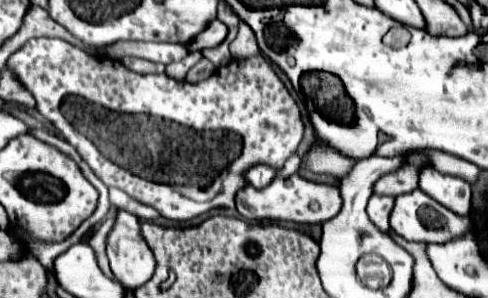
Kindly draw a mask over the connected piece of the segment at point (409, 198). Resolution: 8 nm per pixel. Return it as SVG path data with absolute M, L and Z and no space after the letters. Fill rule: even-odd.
M412 191L406 195L398 195L396 205L390 213L390 227L404 237L406 241L420 241L420 243L446 243L458 235L462 235L470 227L470 217L458 217L436 203L422 191Z

